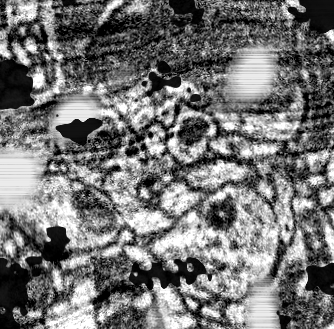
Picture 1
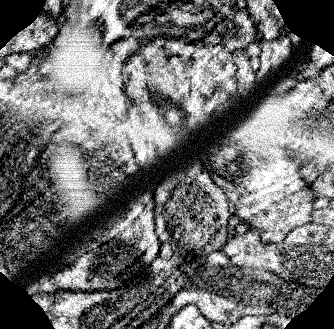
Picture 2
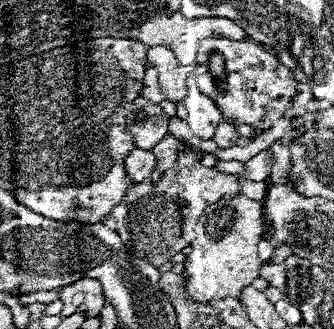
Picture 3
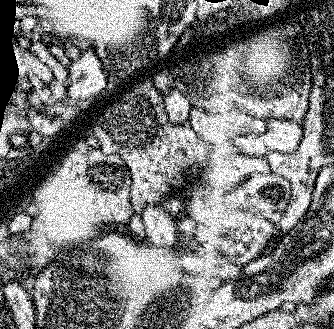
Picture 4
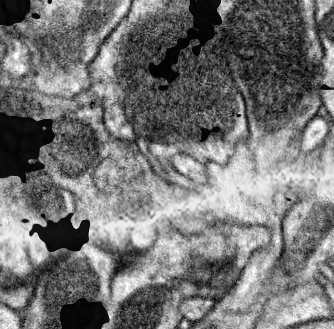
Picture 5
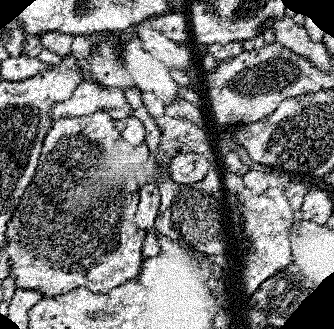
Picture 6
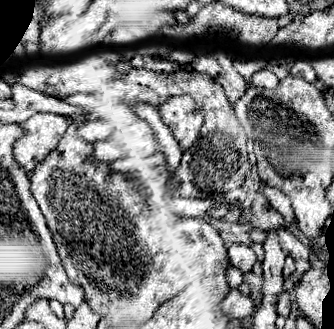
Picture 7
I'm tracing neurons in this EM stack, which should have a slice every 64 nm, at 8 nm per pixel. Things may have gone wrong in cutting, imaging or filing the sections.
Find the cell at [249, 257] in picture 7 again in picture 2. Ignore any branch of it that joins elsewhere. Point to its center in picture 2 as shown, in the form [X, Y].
[188, 324]

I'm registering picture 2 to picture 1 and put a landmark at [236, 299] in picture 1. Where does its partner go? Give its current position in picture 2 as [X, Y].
[222, 44]

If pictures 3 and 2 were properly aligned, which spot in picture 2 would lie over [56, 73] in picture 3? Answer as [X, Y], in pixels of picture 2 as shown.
[53, 208]

